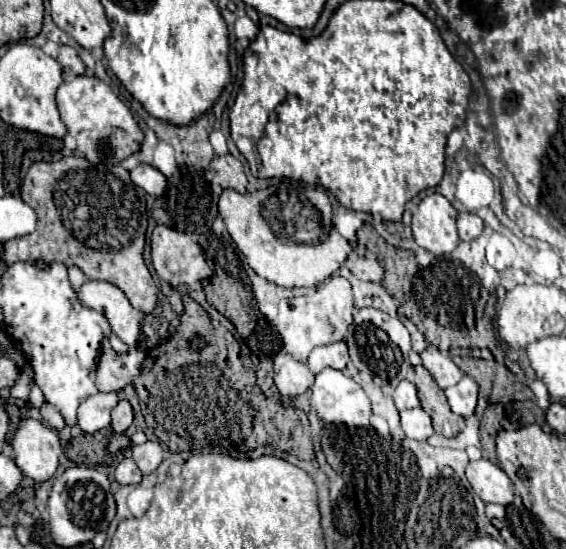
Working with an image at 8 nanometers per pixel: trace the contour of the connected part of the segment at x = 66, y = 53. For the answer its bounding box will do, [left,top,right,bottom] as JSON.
[57,45,87,79]

